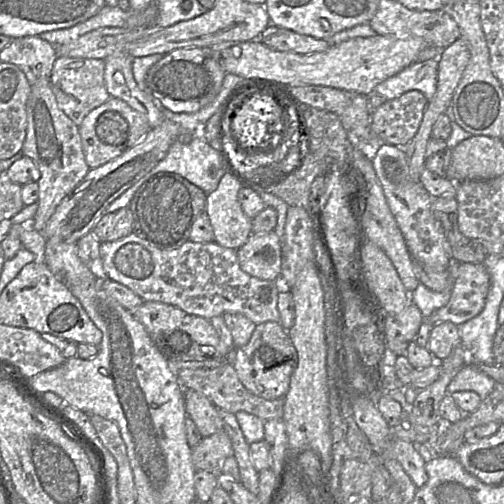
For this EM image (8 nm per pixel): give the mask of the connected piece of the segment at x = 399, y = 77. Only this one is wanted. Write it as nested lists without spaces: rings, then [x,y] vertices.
[[[437,58],[412,63],[381,82],[367,95],[370,108],[374,111],[386,101],[411,90],[420,91],[428,101],[431,100],[437,88],[437,68]]]

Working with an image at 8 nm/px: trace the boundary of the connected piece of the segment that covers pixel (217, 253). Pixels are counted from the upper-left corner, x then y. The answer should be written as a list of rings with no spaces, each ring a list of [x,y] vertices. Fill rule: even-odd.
[[[132,232],[122,239],[101,243],[100,256],[106,278],[128,287],[143,301],[169,304],[188,314],[206,319],[222,316],[224,313],[234,313],[246,316],[256,325],[280,320],[277,308],[280,291],[276,287],[275,280],[262,280],[247,274],[239,265],[237,250],[223,247],[216,242],[188,240],[178,248],[163,250]]]

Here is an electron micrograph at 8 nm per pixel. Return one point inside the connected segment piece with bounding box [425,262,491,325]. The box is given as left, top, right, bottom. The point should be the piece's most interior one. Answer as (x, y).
(471, 286)

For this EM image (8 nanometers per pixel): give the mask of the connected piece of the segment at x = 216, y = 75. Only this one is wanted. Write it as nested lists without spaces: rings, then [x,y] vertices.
[[[179,48],[165,54],[147,72],[151,95],[172,112],[194,113],[211,103],[222,89],[226,72],[209,48]]]

